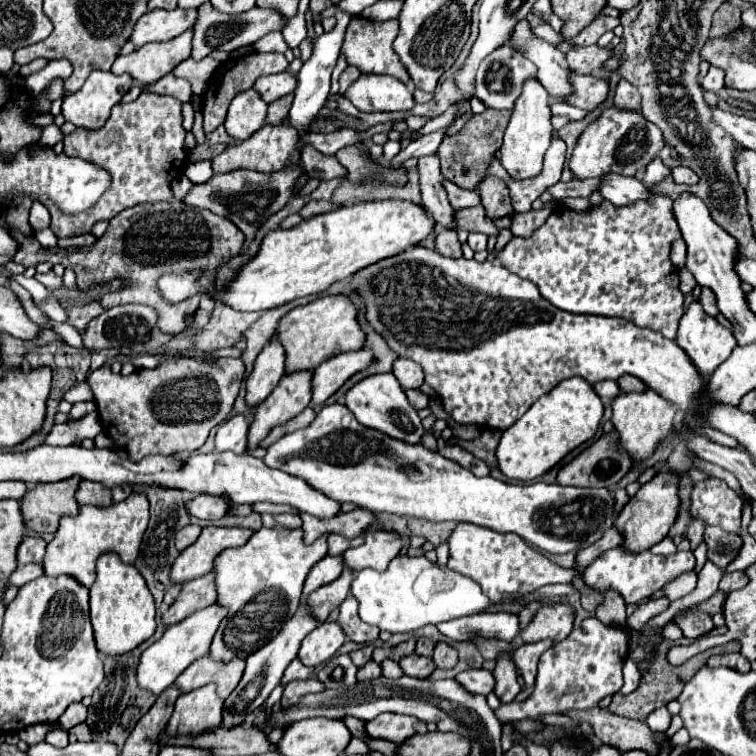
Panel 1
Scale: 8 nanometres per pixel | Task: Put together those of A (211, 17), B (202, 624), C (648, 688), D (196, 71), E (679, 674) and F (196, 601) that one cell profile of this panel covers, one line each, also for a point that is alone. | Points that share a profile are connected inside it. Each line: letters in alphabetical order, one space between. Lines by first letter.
A
B
C E
D
F

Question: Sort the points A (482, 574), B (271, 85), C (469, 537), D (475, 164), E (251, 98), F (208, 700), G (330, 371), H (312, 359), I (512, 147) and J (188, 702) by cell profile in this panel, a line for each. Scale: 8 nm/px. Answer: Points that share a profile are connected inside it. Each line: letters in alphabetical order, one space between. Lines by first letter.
A C
B
D
E
F J
G
H
I

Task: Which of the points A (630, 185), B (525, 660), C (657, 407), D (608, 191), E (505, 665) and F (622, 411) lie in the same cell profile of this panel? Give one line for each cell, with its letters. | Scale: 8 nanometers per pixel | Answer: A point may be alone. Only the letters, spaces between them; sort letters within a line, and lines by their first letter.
A D
B
C F
E

